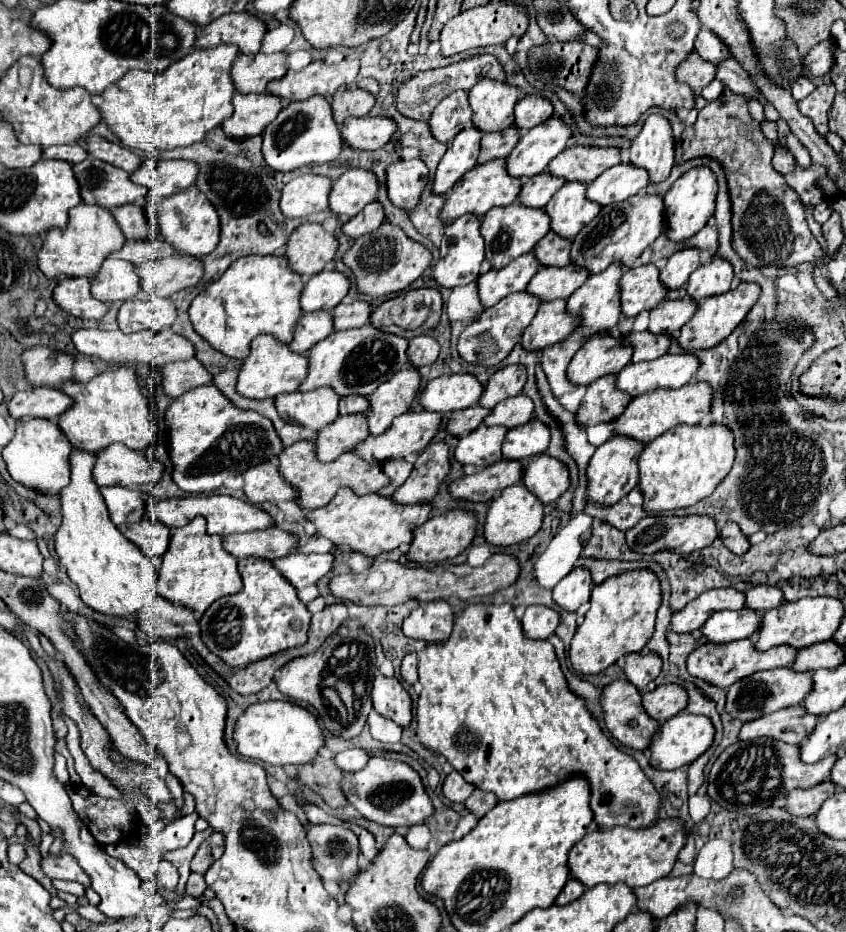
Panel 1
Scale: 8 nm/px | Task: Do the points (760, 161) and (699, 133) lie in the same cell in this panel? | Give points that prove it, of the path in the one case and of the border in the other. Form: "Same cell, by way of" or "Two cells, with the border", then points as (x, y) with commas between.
Same cell, by way of (740, 145), (719, 128)

